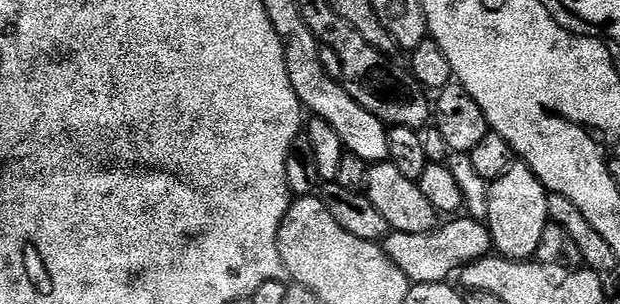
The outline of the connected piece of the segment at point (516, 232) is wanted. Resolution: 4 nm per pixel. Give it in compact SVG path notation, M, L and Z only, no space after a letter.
M513 163L501 177L488 186L487 224L493 236L493 249L509 261L528 261L536 258L543 227L551 220L545 184L524 163Z

